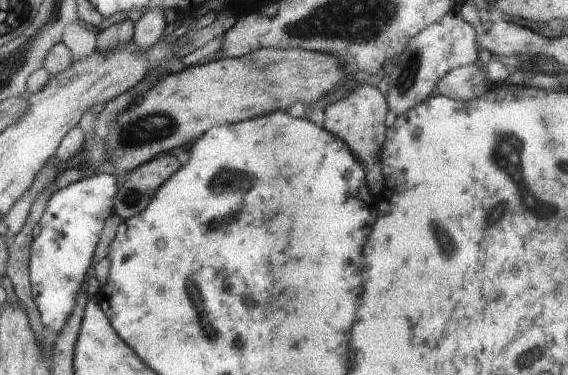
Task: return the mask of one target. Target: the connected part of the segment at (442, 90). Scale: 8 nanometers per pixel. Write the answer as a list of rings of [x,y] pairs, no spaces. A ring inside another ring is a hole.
[[[476,64],[469,67],[451,69],[445,77],[439,79],[437,93],[451,99],[473,99],[485,89],[493,89],[491,81],[485,77],[485,71]]]

